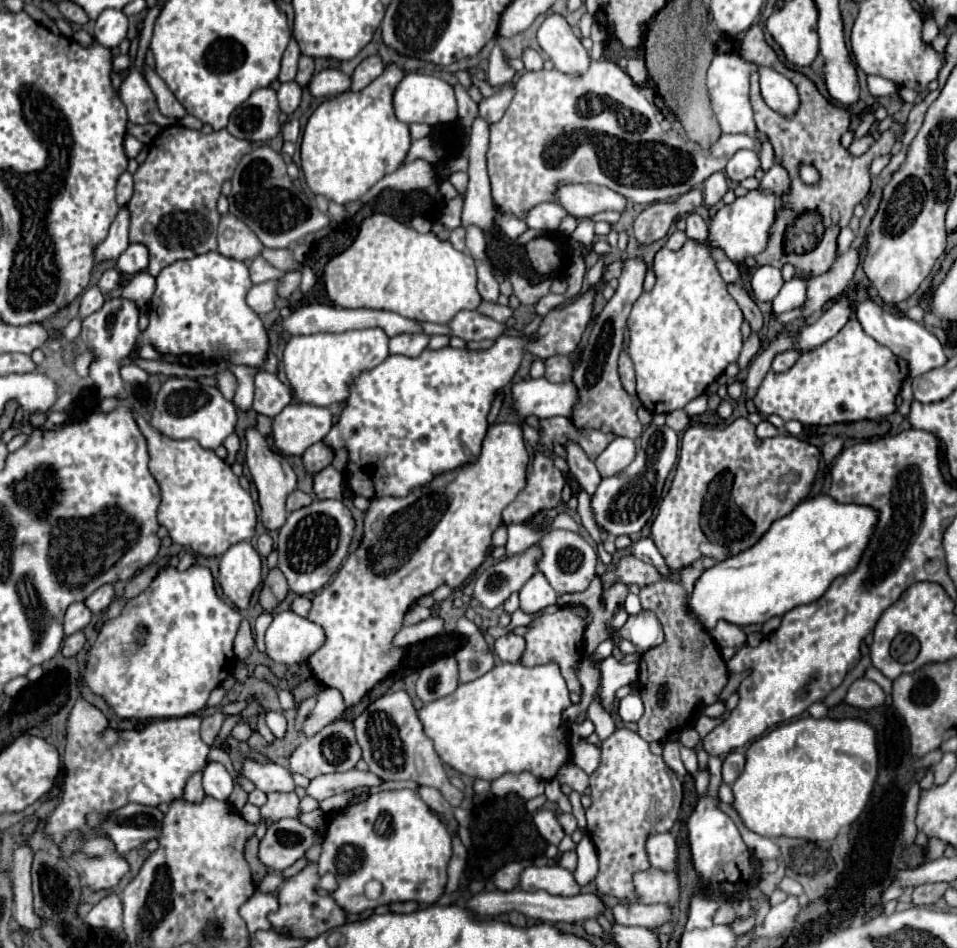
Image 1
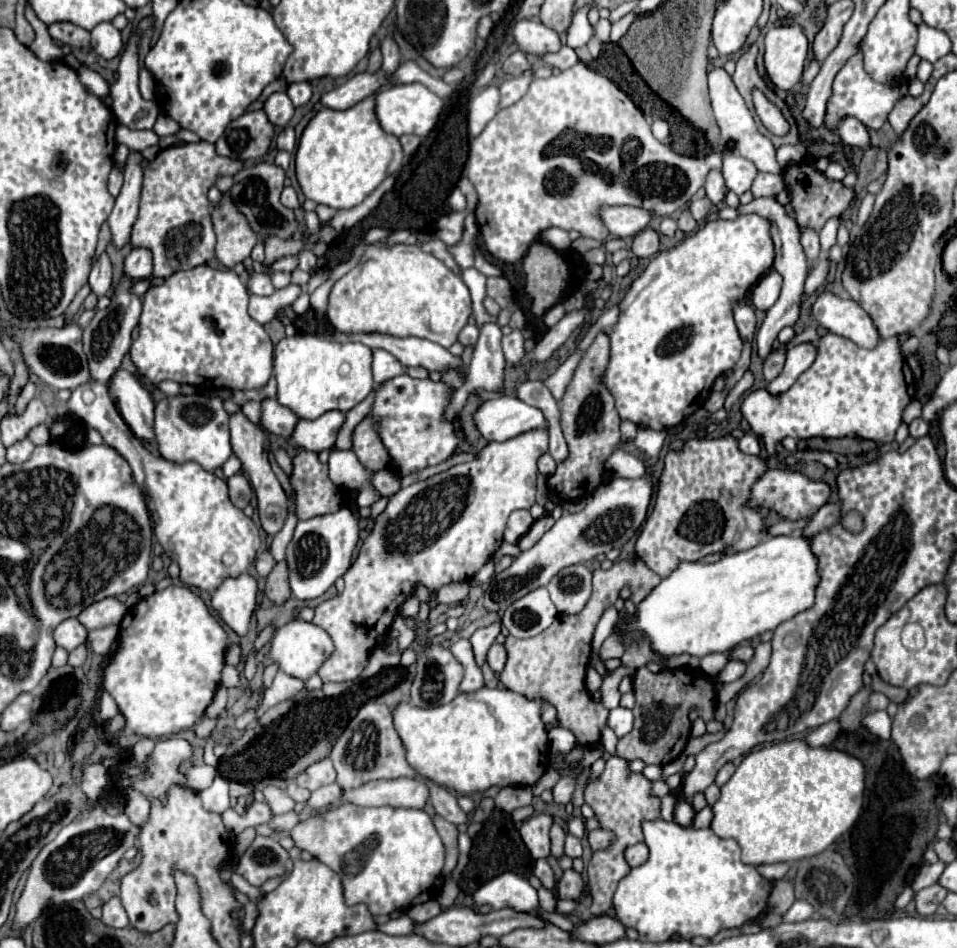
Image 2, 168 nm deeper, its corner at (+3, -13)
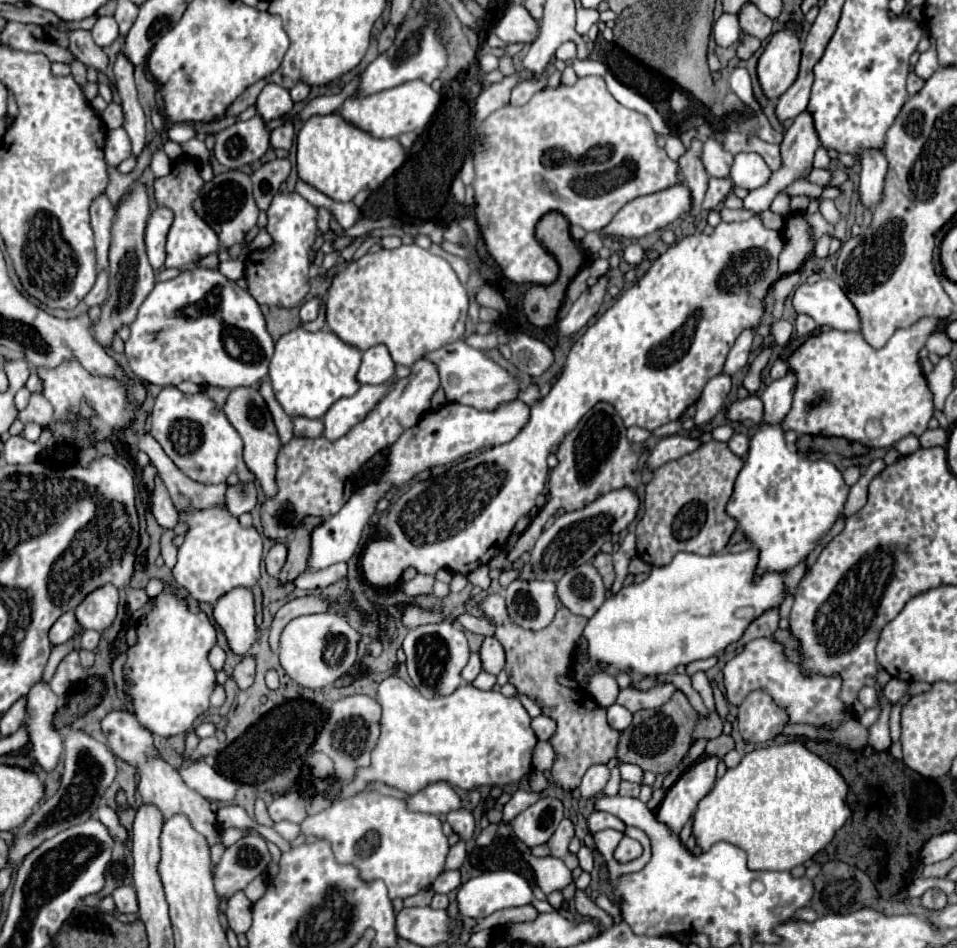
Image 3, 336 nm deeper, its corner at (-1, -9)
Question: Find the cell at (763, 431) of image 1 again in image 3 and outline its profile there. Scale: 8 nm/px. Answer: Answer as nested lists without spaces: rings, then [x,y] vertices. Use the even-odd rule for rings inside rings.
[[[733,434],[731,440],[727,442],[727,446],[729,446],[729,450],[731,450],[735,456],[745,458],[745,456],[747,456],[747,450],[749,450],[749,438],[743,436],[743,434]]]

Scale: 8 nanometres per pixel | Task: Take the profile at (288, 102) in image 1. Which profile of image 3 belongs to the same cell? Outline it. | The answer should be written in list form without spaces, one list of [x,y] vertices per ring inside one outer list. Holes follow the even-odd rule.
[[[269,82],[261,90],[261,94],[255,102],[255,108],[263,120],[273,120],[273,118],[281,118],[281,116],[289,114],[293,108],[293,100],[289,98],[287,88]]]

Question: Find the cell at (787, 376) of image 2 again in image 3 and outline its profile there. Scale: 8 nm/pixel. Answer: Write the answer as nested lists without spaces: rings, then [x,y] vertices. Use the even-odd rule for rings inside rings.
[[[789,372],[785,378],[771,382],[761,392],[763,420],[749,440],[745,464],[735,480],[733,496],[725,508],[725,512],[735,518],[737,528],[743,530],[745,540],[759,552],[753,576],[755,580],[767,572],[785,574],[805,560],[841,518],[849,494],[843,474],[831,462],[809,460],[799,452],[789,452],[785,444],[785,430],[781,428],[781,422],[791,410],[795,384],[797,380],[793,372]]]

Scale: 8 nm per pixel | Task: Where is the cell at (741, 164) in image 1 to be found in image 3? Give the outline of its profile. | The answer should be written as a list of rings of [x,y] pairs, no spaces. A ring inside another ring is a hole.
[[[743,152],[735,156],[733,168],[731,168],[731,180],[735,186],[741,186],[745,190],[755,190],[763,186],[771,176],[769,166],[765,160],[755,152]]]

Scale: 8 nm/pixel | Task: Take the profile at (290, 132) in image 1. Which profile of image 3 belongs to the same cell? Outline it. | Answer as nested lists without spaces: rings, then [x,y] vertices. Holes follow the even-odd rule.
[[[285,124],[281,128],[275,128],[271,132],[271,146],[273,148],[285,148],[289,150],[293,144],[293,126],[291,124]]]

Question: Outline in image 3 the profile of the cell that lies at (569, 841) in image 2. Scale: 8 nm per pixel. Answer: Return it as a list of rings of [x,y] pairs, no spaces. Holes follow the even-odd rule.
[[[583,846],[583,848],[579,850],[577,858],[579,858],[579,866],[581,866],[581,870],[585,870],[585,872],[591,872],[591,870],[593,870],[593,854],[591,854],[589,848]]]

